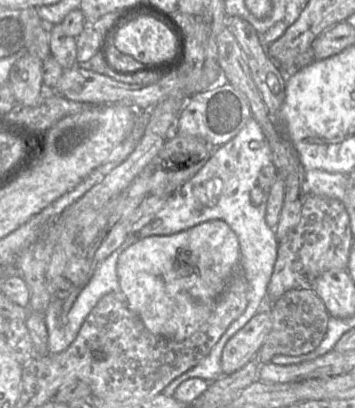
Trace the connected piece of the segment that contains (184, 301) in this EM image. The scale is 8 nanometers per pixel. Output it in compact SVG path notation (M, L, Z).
M210 220L176 234L166 236L149 236L138 239L119 255L117 261L117 276L120 291L126 297L128 308L141 319L145 327L156 336L175 342L181 342L190 337L208 319L215 307L217 299L226 288L231 275L237 267L240 267L240 246L236 234L225 221Z

